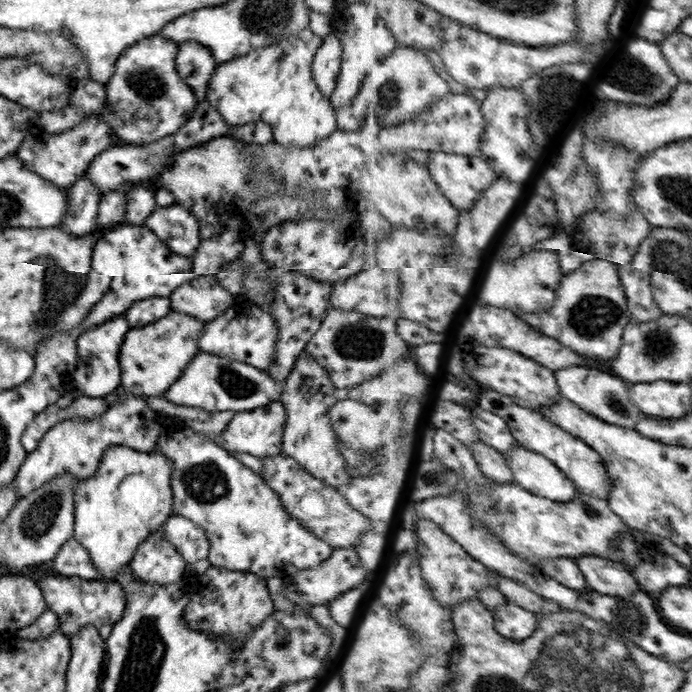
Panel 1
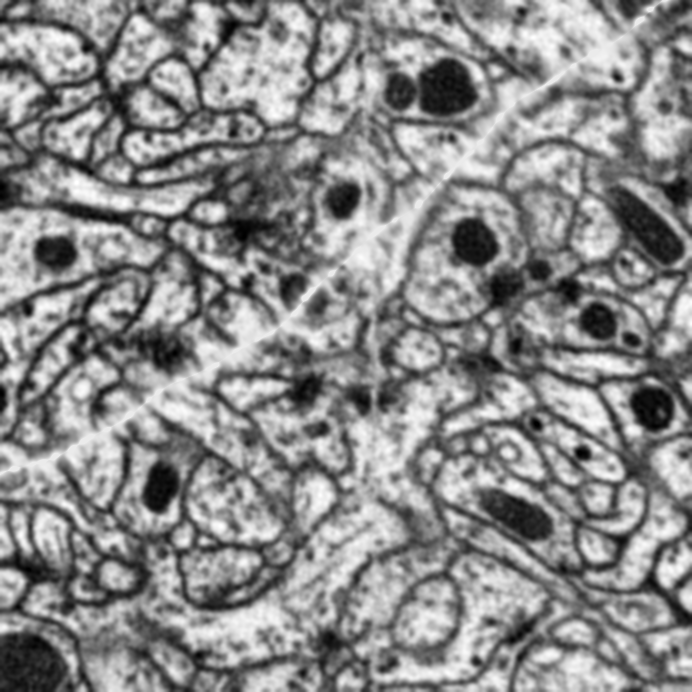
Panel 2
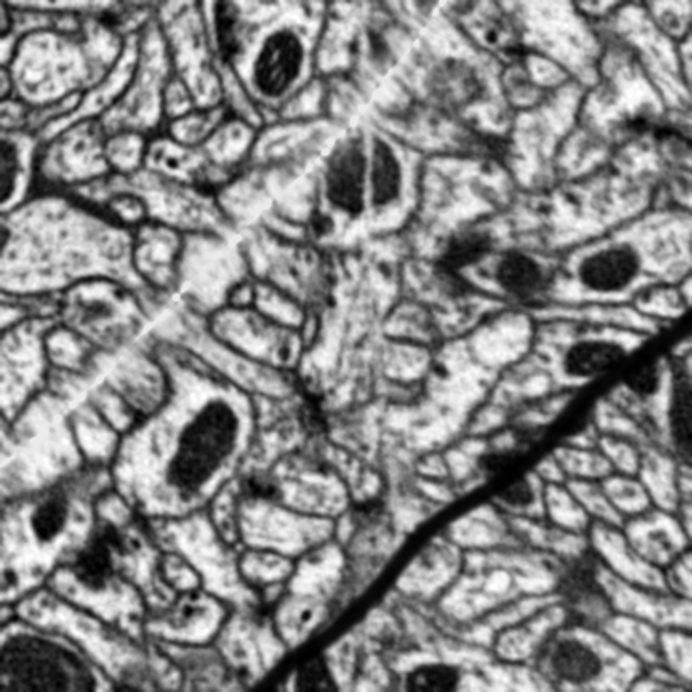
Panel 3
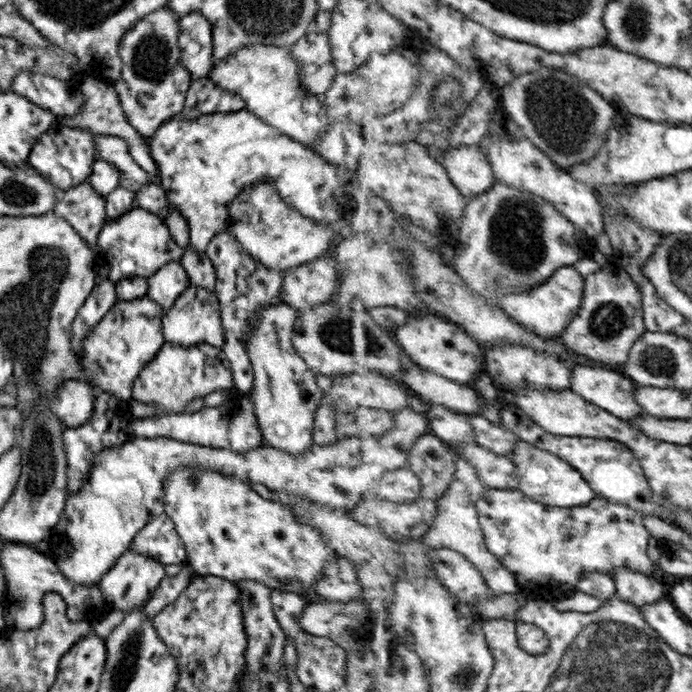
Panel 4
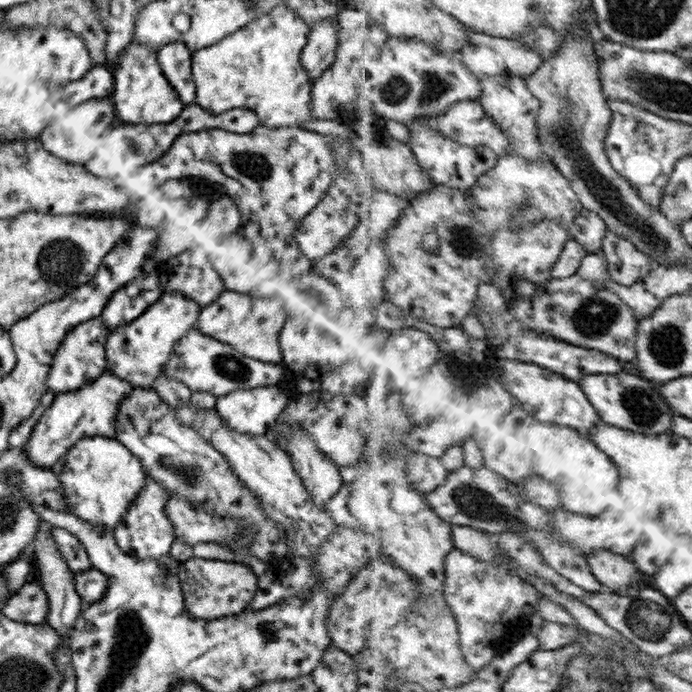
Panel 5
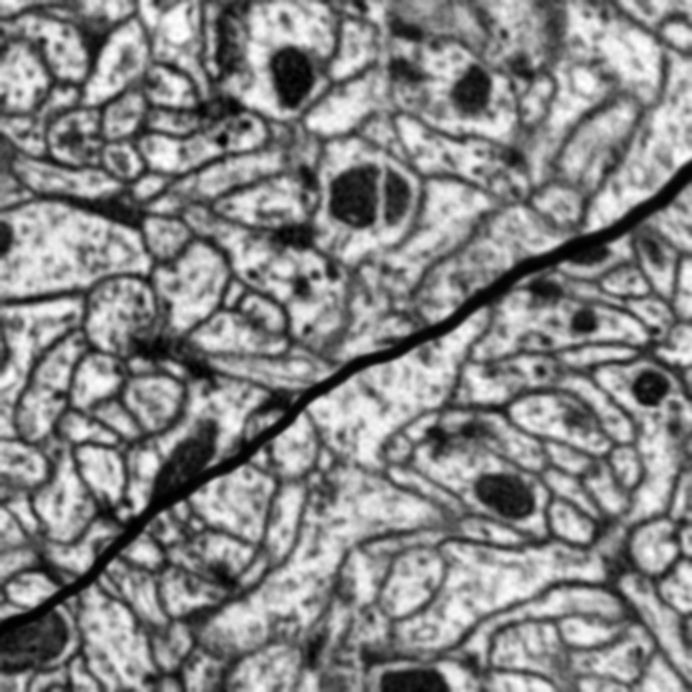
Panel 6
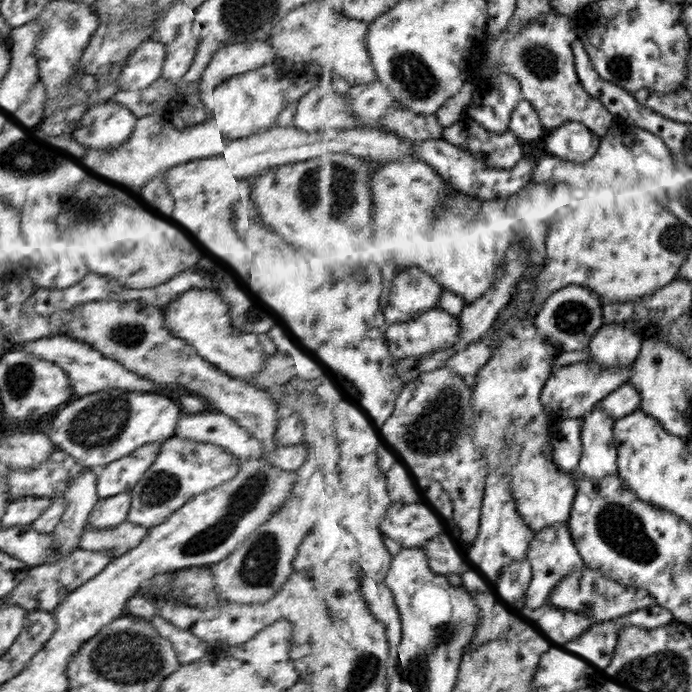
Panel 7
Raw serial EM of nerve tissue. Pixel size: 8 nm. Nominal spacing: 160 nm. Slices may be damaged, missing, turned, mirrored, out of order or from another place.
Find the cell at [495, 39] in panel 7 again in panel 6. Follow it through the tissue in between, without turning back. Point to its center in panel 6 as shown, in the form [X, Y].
[120, 118]

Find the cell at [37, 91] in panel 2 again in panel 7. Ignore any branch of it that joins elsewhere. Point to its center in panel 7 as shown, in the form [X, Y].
[633, 40]

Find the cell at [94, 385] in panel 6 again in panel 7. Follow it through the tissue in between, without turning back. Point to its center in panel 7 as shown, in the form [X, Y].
[613, 346]

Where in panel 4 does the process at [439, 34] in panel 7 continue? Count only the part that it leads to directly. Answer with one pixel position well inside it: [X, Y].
[265, 76]

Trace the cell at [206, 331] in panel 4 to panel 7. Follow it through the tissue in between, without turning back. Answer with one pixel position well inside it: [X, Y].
[412, 293]

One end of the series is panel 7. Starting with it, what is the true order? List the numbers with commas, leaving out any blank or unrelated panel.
7, 3, 6, 2, 5, 1, 4

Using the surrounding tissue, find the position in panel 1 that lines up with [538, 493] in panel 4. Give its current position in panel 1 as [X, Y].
[512, 478]

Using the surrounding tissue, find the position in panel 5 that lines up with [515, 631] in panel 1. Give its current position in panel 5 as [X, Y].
[536, 645]

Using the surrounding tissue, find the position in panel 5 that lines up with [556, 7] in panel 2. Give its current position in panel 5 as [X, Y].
[556, 0]

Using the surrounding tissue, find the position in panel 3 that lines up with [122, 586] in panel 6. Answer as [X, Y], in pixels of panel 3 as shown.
[149, 623]

